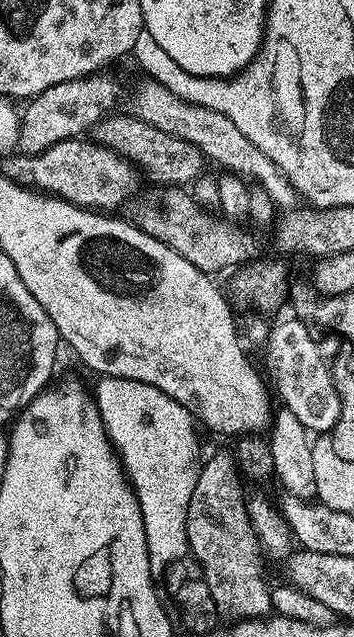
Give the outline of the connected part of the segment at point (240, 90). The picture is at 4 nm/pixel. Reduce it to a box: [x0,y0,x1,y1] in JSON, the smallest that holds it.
[132,31,252,138]

